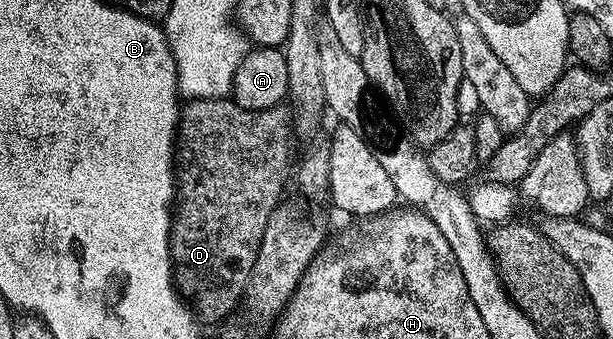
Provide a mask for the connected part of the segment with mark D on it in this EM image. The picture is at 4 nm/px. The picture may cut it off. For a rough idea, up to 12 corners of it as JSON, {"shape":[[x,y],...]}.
{"shape":[[182,104],[175,290],[244,298],[284,198],[293,115]]}

